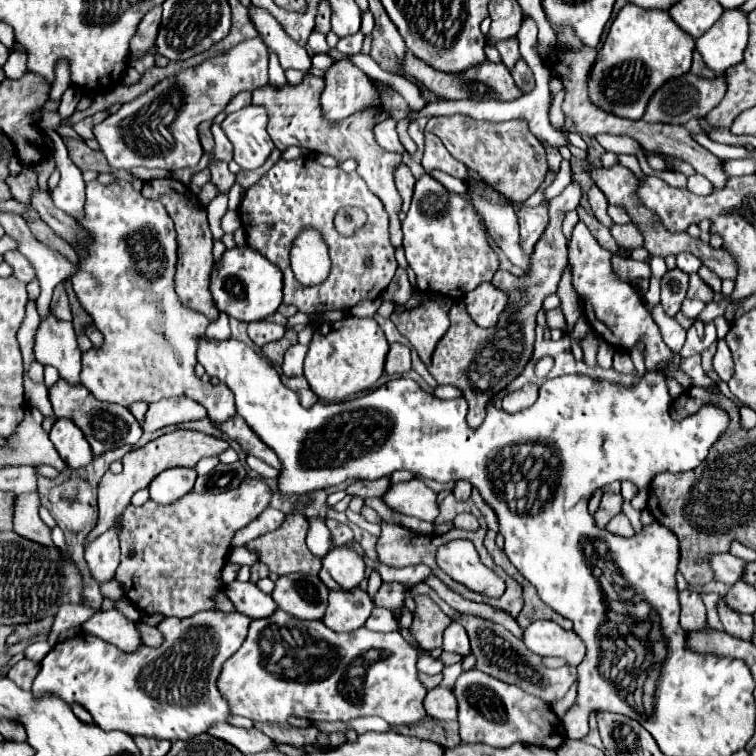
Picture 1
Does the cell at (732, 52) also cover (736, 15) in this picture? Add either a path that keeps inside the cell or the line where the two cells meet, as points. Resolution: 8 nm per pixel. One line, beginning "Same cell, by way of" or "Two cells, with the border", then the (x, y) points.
Same cell, by way of (730, 52), (729, 32)

